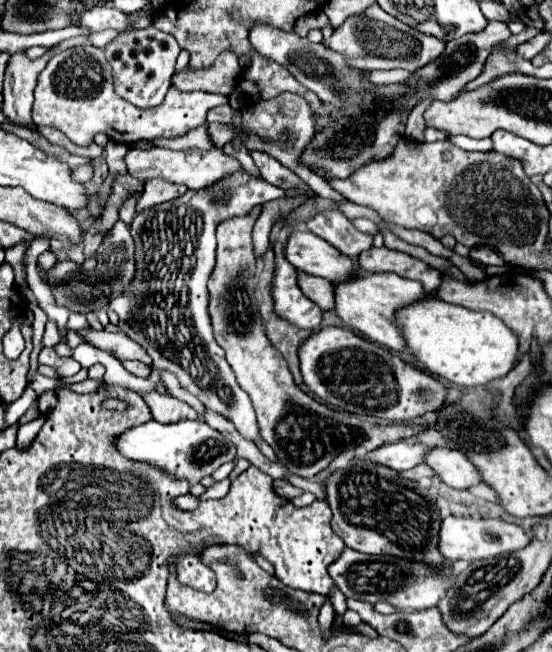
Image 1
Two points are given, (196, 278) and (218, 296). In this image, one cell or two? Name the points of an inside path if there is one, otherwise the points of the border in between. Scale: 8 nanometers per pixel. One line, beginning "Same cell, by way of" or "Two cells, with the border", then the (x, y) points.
Two cells, with the border (224, 351), (215, 340), (211, 317), (208, 313), (208, 281), (216, 264), (217, 228)

